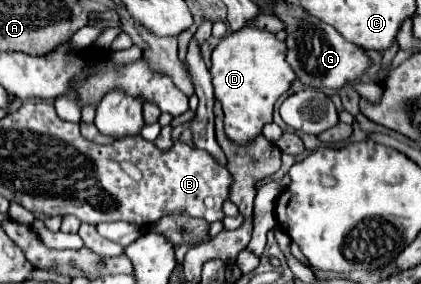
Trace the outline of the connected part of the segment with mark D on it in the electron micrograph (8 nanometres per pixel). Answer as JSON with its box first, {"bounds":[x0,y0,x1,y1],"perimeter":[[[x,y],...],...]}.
{"bounds":[212,28,294,146],"perimeter":[[[242,28],[222,38],[212,52],[212,84],[216,100],[224,110],[224,132],[228,140],[246,146],[262,134],[262,128],[272,122],[272,108],[280,94],[284,94],[294,72],[286,64],[286,44],[276,40],[274,34],[258,28]]]}

